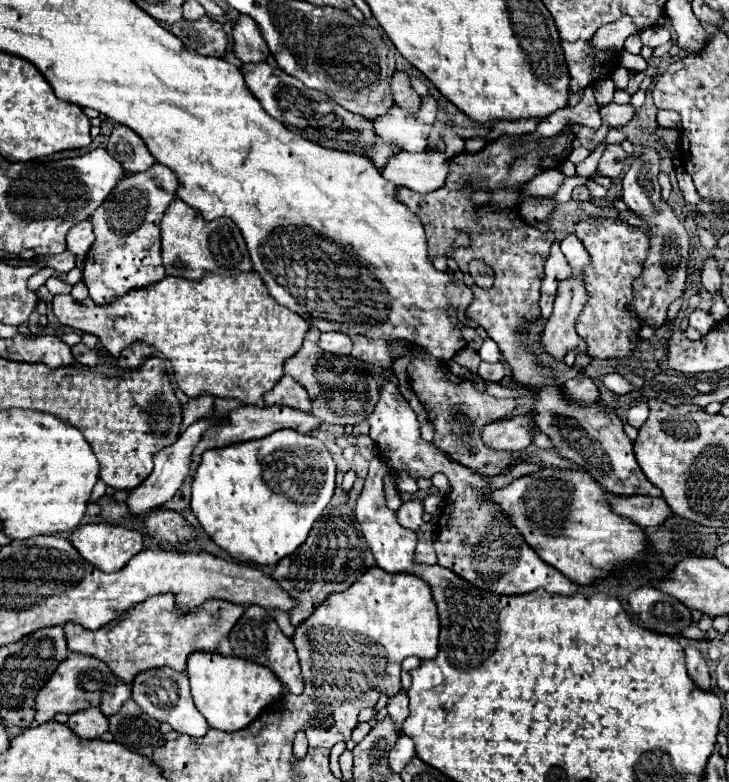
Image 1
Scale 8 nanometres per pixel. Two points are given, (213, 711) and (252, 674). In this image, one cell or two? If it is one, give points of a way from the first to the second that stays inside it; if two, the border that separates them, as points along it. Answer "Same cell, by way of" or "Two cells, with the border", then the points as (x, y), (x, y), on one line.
Same cell, by way of (223, 700)

